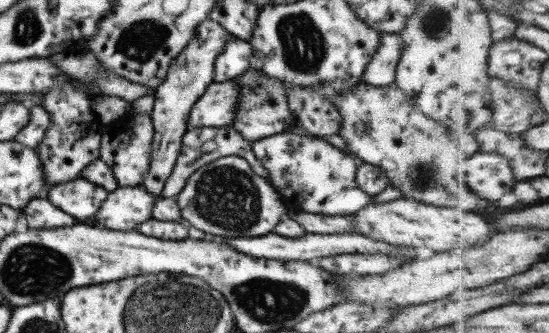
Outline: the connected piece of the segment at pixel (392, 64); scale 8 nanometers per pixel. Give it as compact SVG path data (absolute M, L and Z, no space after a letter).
M382 33L379 47L360 81L375 87L392 84L401 60L401 45L403 39L398 34Z

